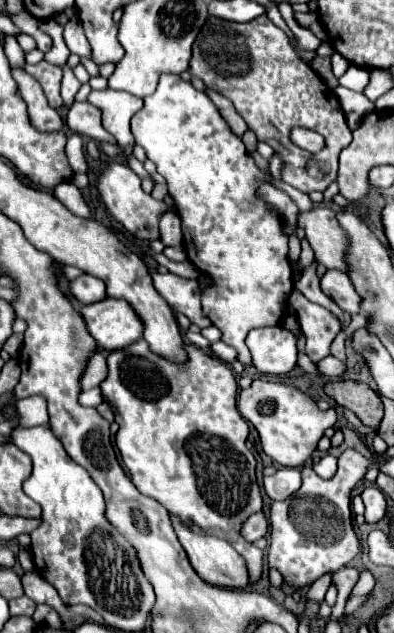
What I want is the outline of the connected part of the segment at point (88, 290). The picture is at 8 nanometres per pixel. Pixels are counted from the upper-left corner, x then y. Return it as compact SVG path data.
M81 275L75 281L69 283L69 297L77 299L77 303L87 305L87 303L97 303L105 299L105 283L97 277Z

